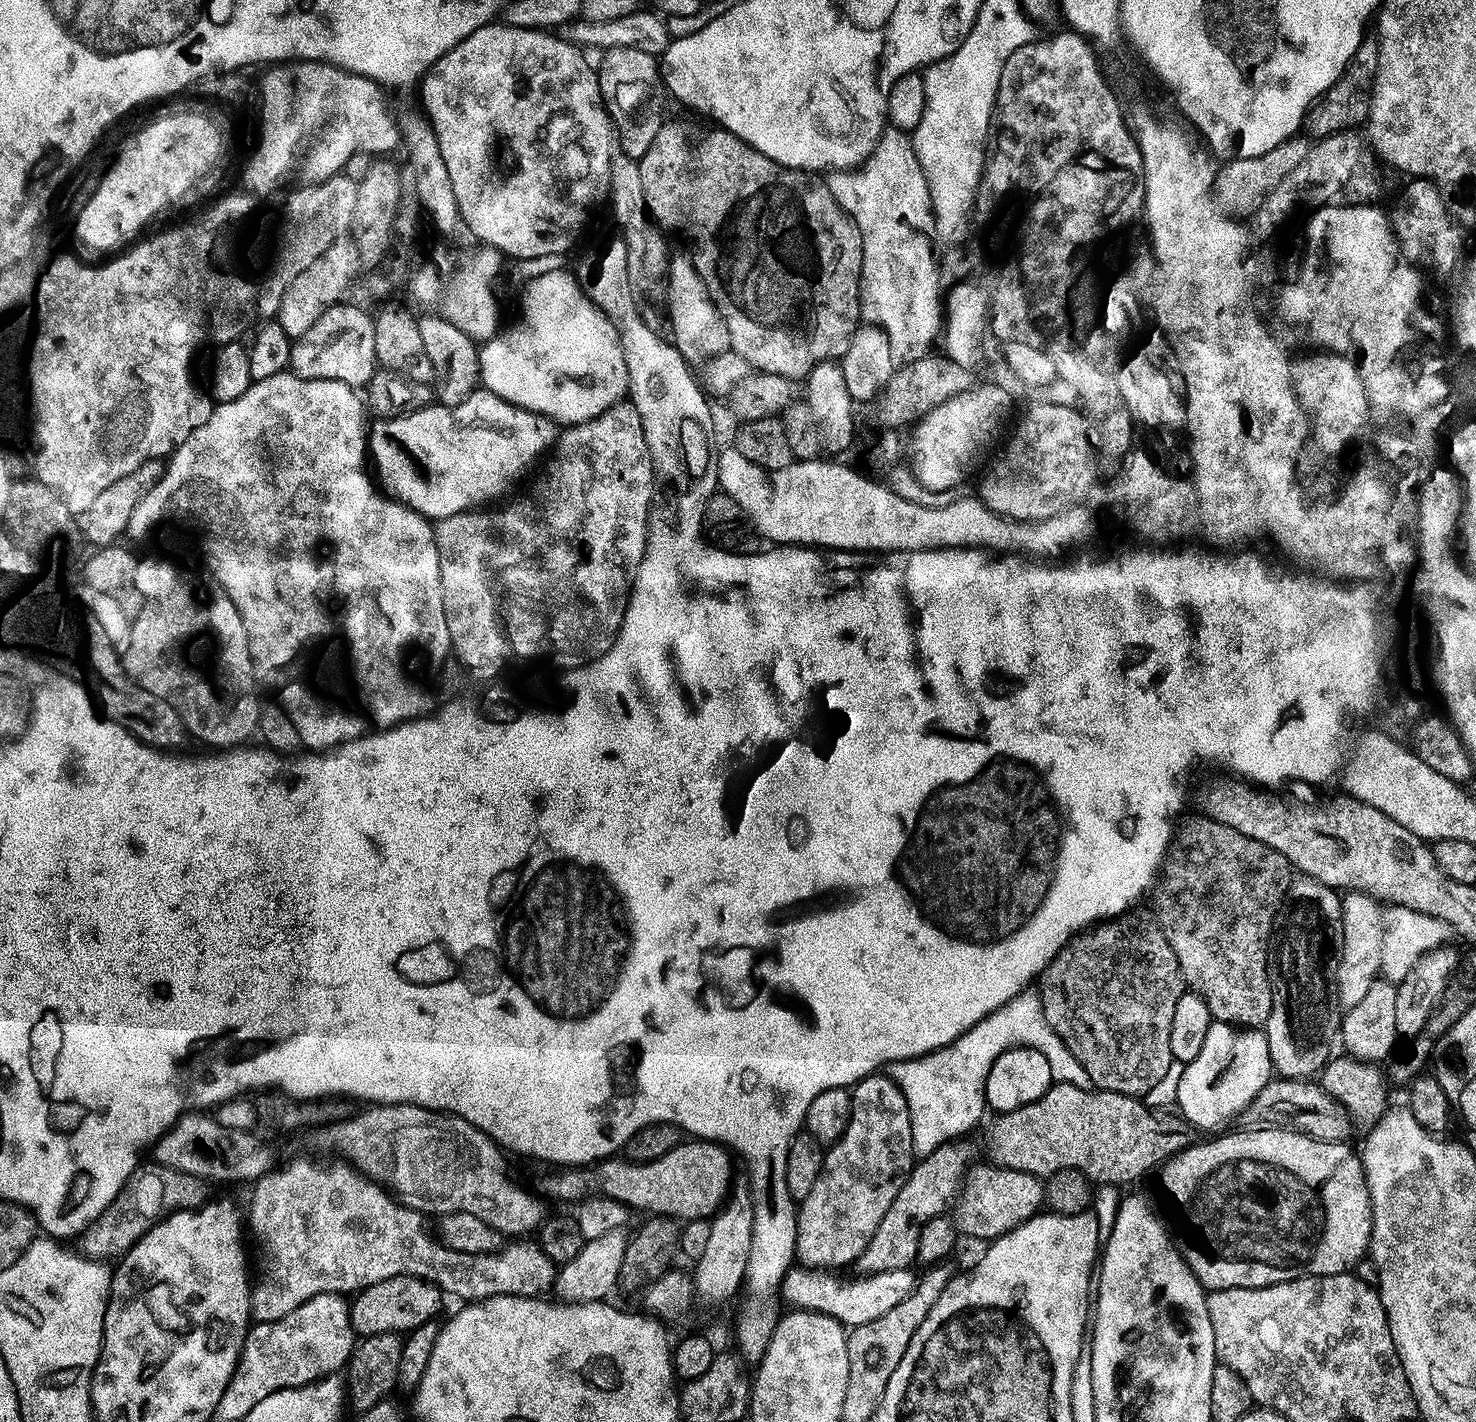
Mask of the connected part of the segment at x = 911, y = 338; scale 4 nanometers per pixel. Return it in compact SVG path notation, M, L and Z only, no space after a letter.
M885 127L878 138L878 146L874 146L865 164L843 172L827 173L826 183L830 194L834 194L836 201L848 211L862 234L864 275L861 317L887 333L892 355L901 365L927 356L933 351L932 343L941 339L942 329L945 327L946 287L940 281L942 260L934 239L937 235L936 212L932 208L930 186L926 182L926 174L922 174L922 166L918 162L911 135L903 128Z

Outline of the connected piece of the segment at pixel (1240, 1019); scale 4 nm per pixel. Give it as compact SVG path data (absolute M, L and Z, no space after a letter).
M1197 814L1193 820L1177 827L1164 855L1164 863L1155 885L1156 913L1159 924L1174 958L1178 958L1180 973L1187 991L1204 1003L1209 1017L1222 1024L1256 1030L1270 1014L1270 986L1268 985L1268 954L1272 938L1272 923L1284 901L1284 890L1294 879L1292 863L1278 850L1227 828L1217 820Z

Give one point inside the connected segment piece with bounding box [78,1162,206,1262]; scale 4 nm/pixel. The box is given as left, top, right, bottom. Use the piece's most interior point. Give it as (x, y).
(153, 1191)

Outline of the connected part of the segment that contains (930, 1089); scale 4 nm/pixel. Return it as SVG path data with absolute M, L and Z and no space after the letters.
M1023 990L995 1008L988 1016L977 1021L956 1040L933 1049L912 1060L895 1060L886 1072L905 1099L910 1120L910 1148L917 1157L928 1156L939 1144L961 1137L980 1116L984 1103L984 1079L993 1061L1009 1048L1033 1048L1046 1058L1053 1081L1070 1086L1088 1088L1086 1070L1066 1050L1066 1046L1050 1030L1042 1014L1040 993Z

